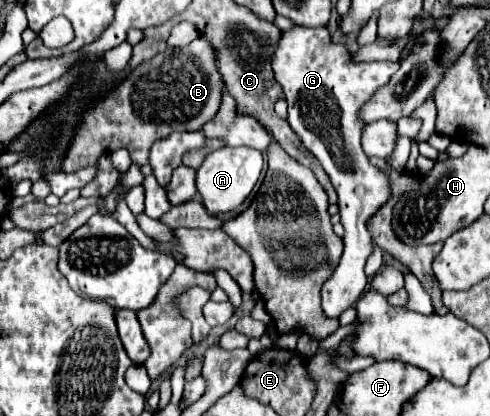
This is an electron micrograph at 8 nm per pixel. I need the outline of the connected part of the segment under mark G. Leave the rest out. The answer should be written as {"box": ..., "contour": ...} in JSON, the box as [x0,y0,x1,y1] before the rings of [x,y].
{"box":[272,26,400,318],"contour":[[[298,26],[290,32],[282,32],[272,58],[272,68],[278,84],[284,88],[284,100],[288,102],[288,124],[300,138],[302,146],[322,164],[338,194],[340,218],[346,230],[344,254],[332,276],[322,286],[322,312],[326,318],[340,318],[346,308],[356,304],[368,286],[364,266],[368,256],[374,252],[368,222],[392,196],[388,174],[372,166],[362,150],[364,120],[360,120],[360,108],[372,98],[376,88],[388,84],[400,64],[354,62],[348,46],[332,42],[326,28]]]}

